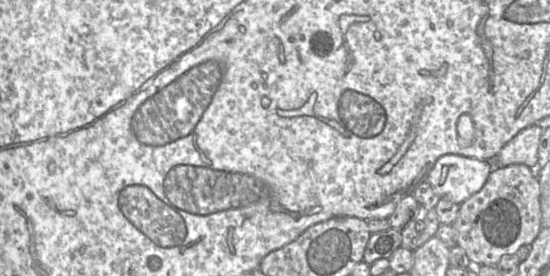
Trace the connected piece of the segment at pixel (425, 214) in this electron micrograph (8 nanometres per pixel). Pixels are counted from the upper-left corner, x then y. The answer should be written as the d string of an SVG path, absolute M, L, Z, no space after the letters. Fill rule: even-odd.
M419 205L415 215L400 230L401 246L414 251L435 235L439 225L435 209Z

